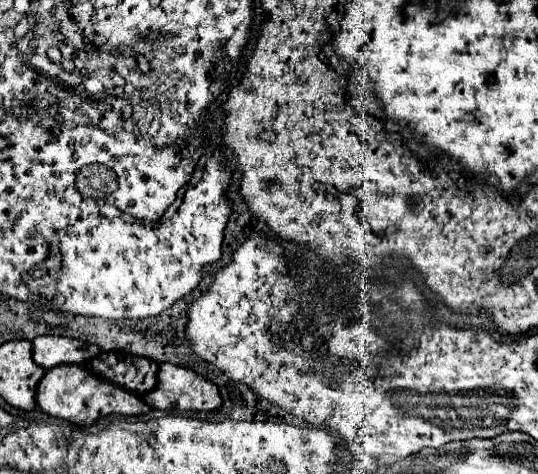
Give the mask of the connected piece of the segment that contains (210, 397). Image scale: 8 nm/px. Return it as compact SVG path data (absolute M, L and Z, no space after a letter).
M173 363L159 365L157 385L143 395L143 401L155 409L169 411L213 411L221 405L219 389L187 367Z

